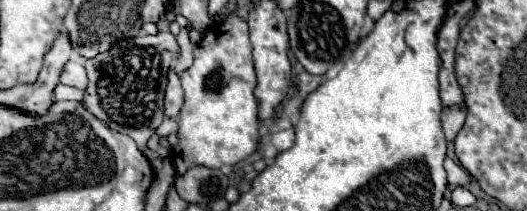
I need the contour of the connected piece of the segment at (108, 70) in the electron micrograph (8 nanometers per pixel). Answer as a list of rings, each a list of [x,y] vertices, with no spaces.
[[[168,33],[144,35],[118,41],[108,53],[86,61],[88,89],[84,91],[86,109],[108,123],[110,129],[132,137],[140,151],[146,149],[148,139],[164,119],[164,89],[172,61],[180,57],[176,37]]]

